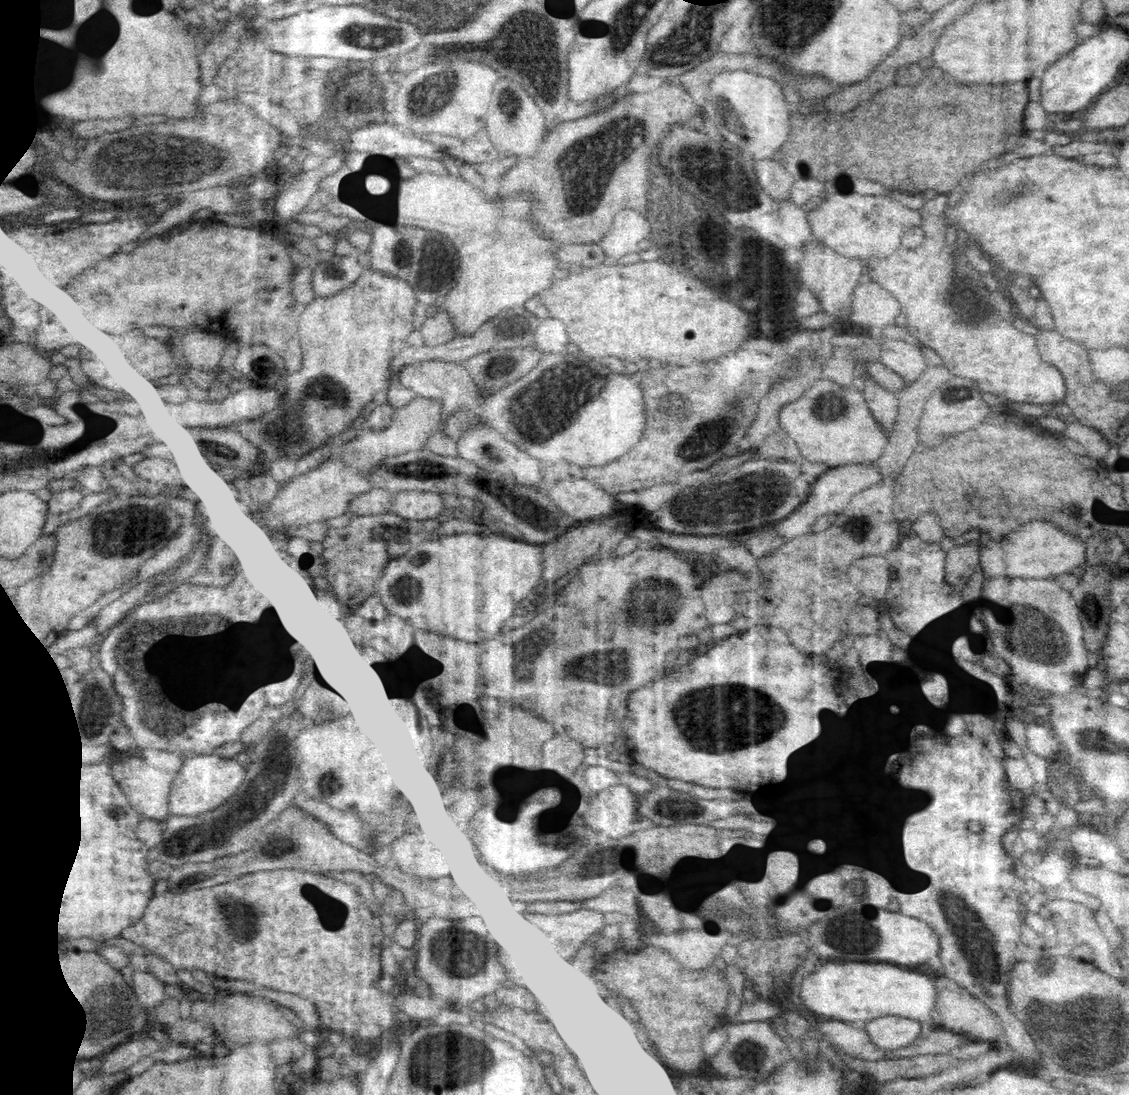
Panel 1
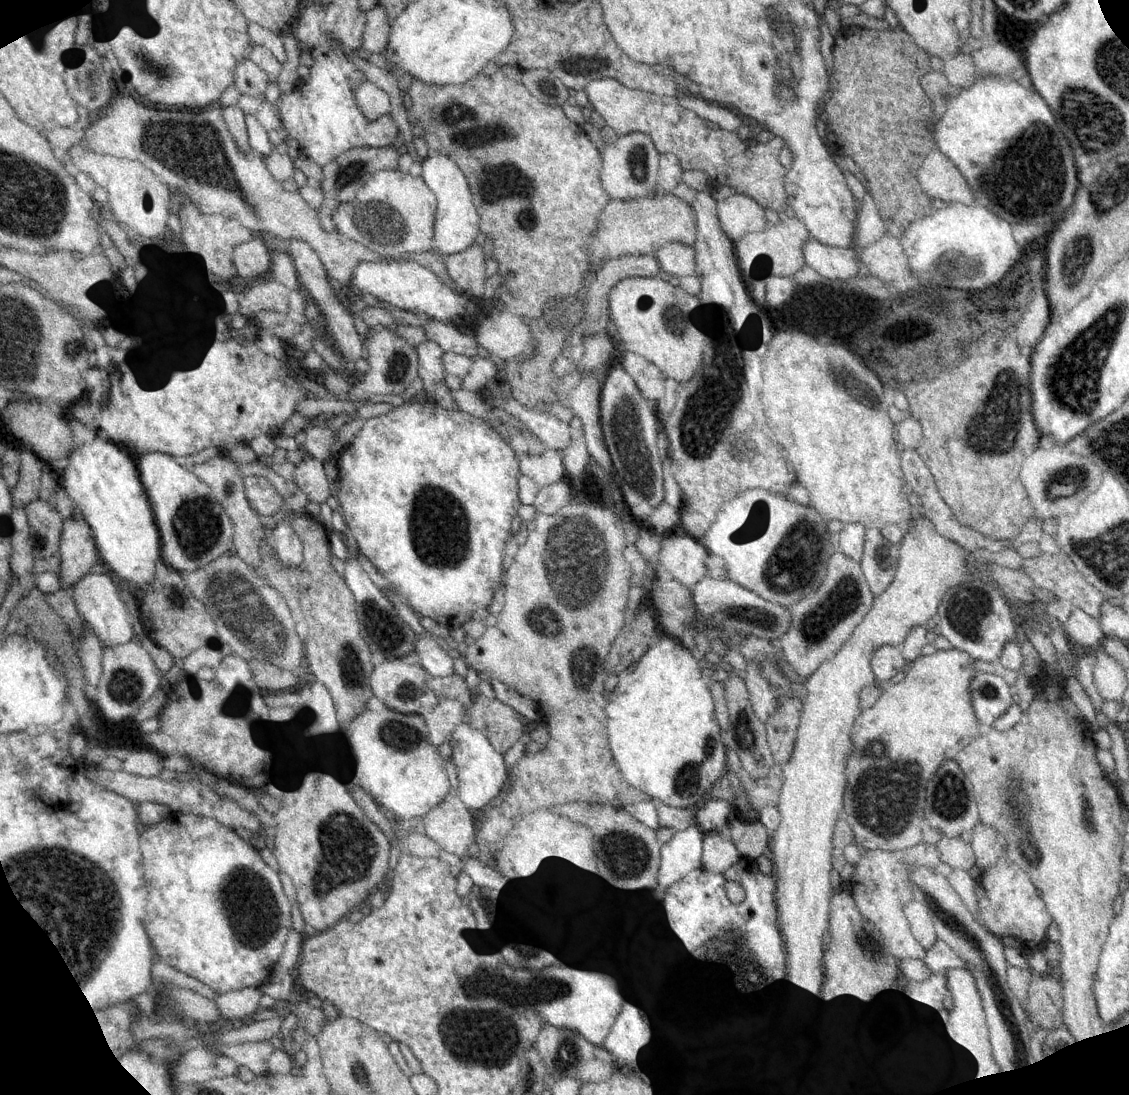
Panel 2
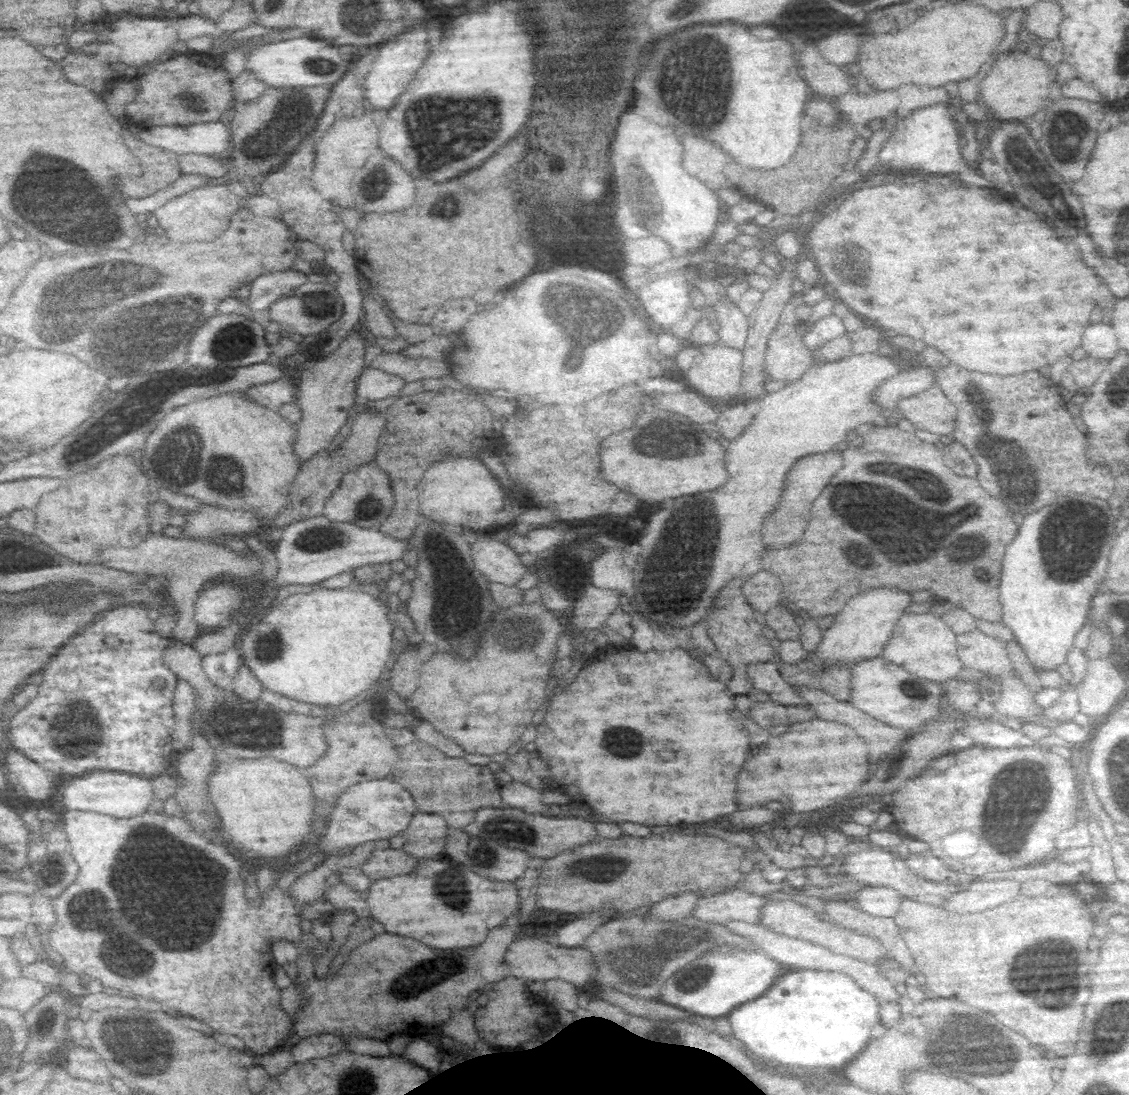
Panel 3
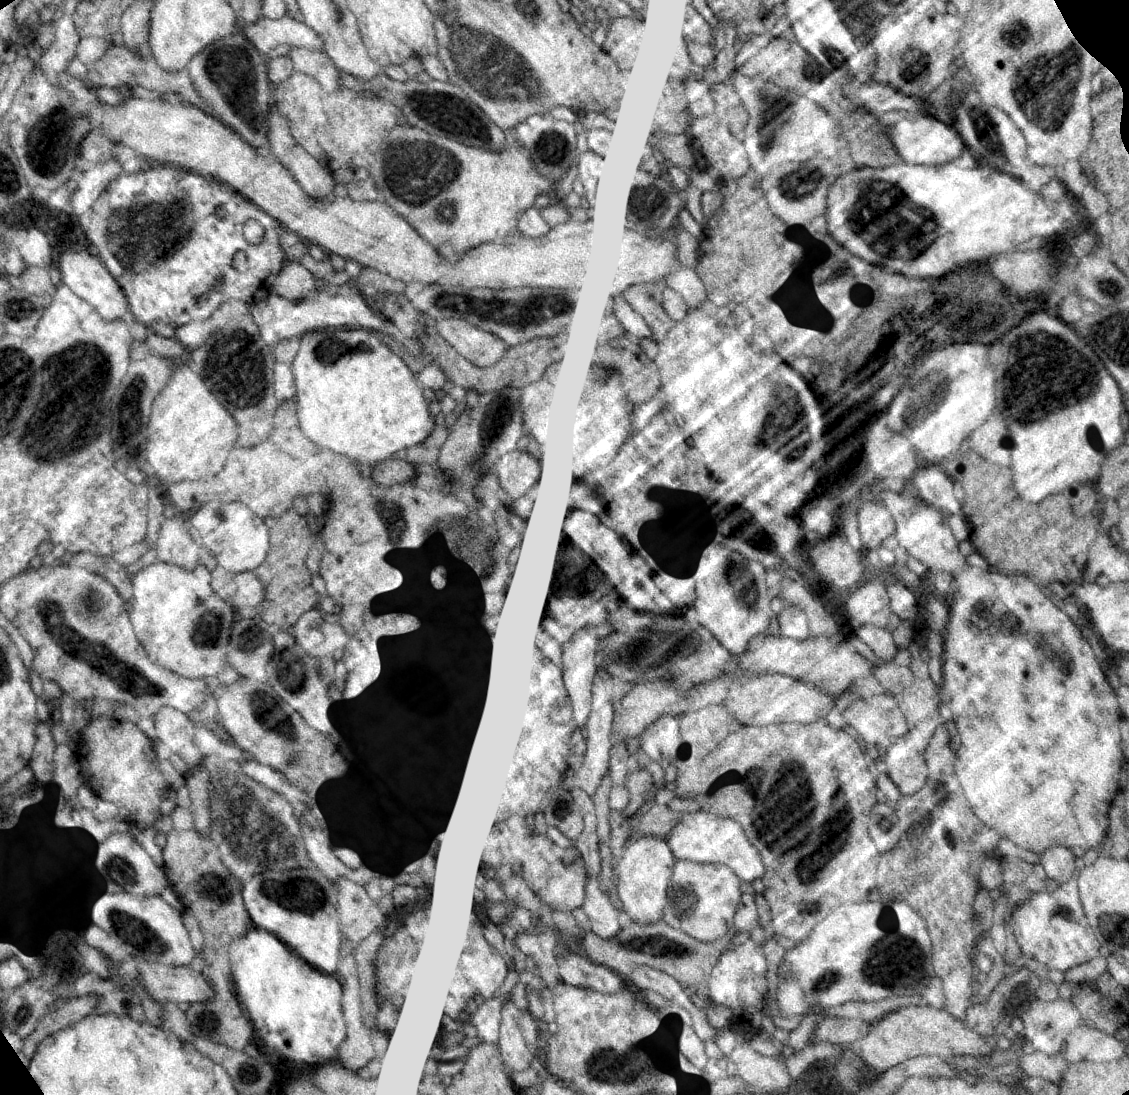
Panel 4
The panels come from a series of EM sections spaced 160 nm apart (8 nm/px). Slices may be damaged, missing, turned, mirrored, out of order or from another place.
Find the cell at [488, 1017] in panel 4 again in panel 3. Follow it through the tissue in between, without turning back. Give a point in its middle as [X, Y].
[877, 901]

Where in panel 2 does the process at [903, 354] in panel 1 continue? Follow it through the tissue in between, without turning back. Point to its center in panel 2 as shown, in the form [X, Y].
[642, 224]

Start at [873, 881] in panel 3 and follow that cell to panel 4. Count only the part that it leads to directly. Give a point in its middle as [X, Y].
[514, 1052]

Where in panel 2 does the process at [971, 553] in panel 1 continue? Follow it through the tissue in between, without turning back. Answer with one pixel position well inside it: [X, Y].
[466, 267]

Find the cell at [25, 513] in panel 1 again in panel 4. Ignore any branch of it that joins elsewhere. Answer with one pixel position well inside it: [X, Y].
[188, 18]

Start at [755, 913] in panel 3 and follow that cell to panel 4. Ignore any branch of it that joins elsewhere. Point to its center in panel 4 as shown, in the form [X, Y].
[320, 853]

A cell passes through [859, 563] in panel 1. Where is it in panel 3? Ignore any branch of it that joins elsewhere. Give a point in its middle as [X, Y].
[764, 592]

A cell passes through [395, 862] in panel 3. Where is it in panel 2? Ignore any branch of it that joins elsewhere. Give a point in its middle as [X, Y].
[451, 826]

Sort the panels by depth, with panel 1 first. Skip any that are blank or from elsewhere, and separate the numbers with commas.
1, 2, 4, 3

